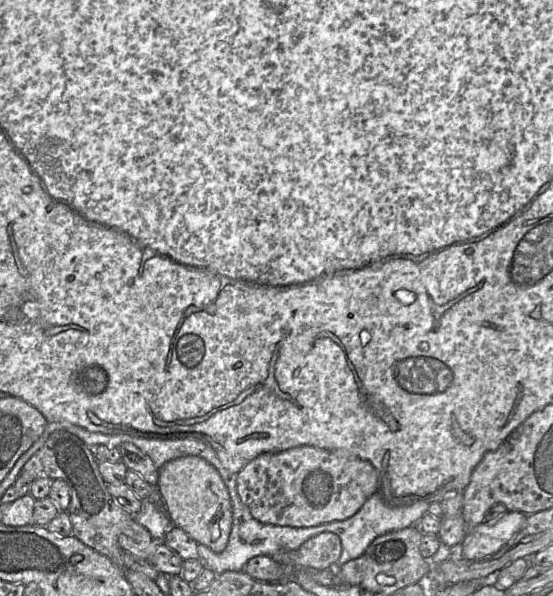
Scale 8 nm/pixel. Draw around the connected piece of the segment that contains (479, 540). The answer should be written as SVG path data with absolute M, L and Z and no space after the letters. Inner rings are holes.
M506 511L494 521L482 522L473 528L461 542L457 552L464 558L476 560L498 552L526 524L527 515L520 511Z

